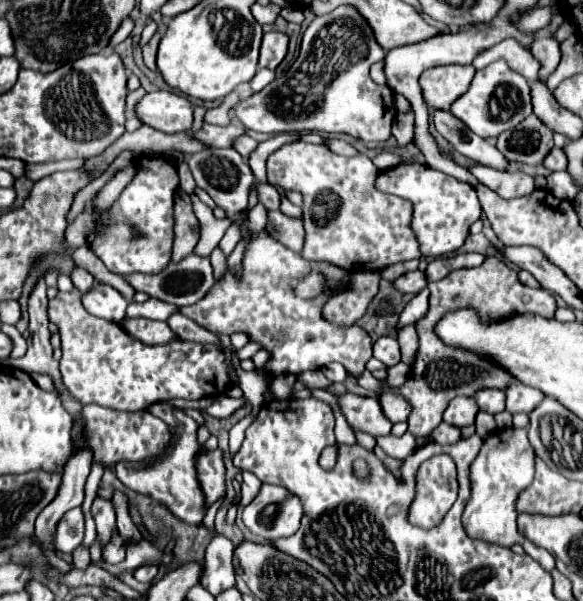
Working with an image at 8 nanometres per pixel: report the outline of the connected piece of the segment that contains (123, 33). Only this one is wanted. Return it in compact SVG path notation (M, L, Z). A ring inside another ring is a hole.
M124 20L122 24L120 24L120 28L114 32L114 36L112 36L112 40L108 42L108 48L112 50L114 46L118 46L130 32L132 32L132 28L134 28L134 22L132 20Z

